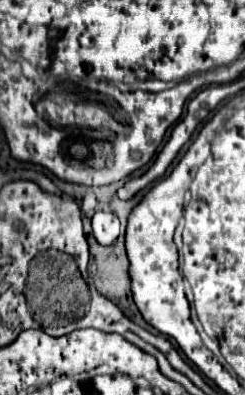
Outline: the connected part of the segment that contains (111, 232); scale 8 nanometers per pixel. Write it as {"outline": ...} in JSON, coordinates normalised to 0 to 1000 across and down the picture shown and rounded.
{"outline":[[[400,537],[376,547],[376,582],[384,582],[384,603],[408,618],[441,623],[490,592],[490,557],[465,537]]]}

